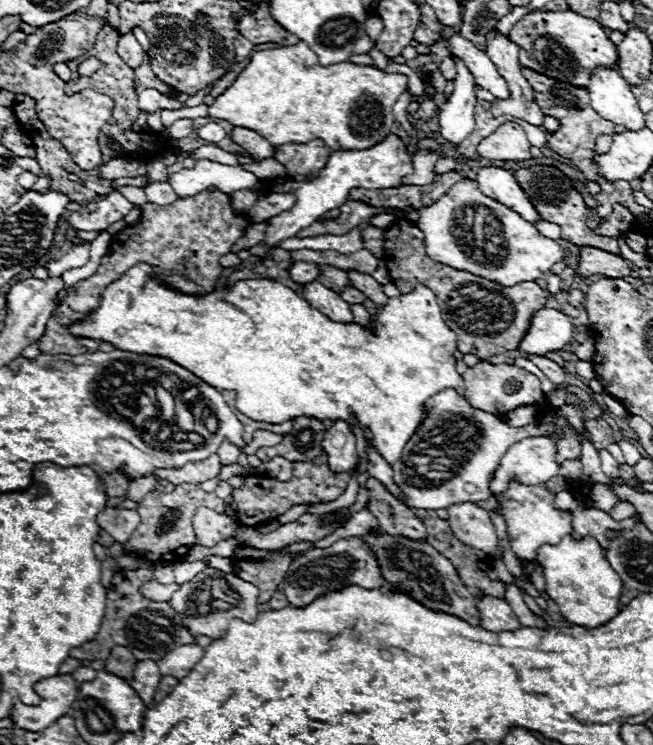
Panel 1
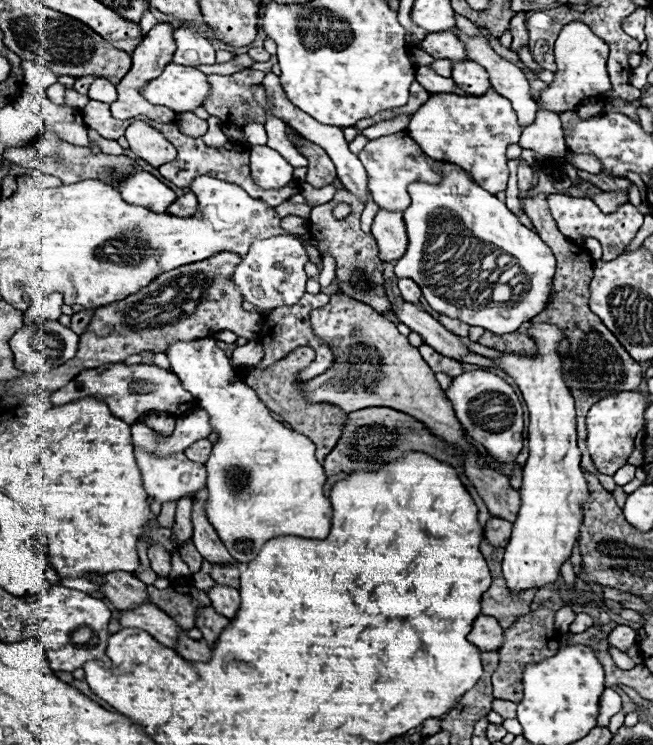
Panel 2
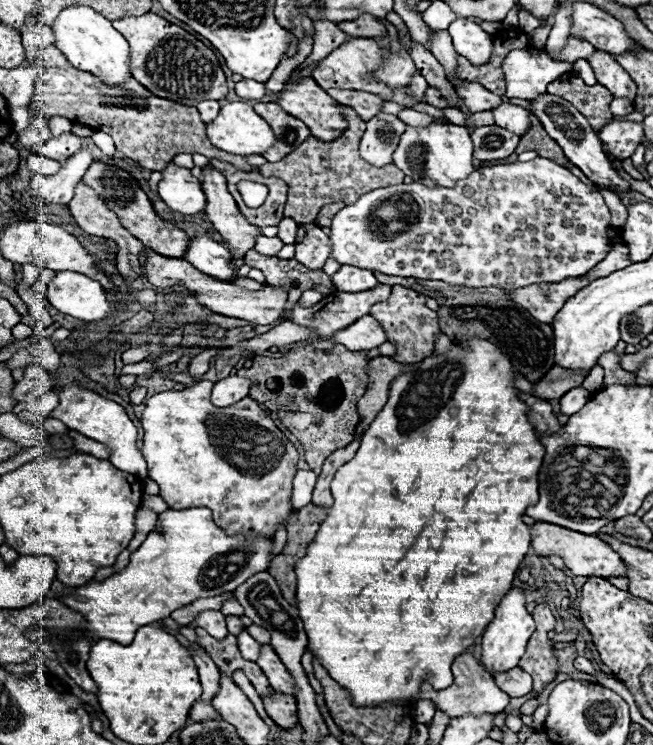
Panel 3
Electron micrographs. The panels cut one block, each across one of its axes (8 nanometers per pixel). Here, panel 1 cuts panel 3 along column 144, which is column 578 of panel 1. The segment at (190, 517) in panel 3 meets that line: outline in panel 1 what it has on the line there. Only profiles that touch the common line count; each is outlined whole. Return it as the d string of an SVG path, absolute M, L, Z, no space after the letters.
M566 534L560 544L538 548L534 562L544 570L548 594L558 604L562 616L568 622L584 628L596 628L620 612L618 600L622 594L622 580L610 568L604 556L604 548L594 536L574 540L572 534Z

